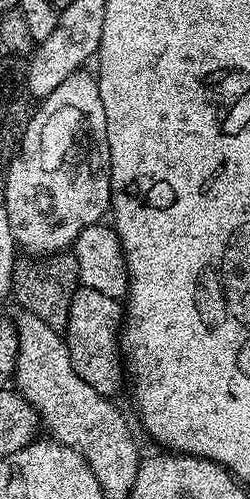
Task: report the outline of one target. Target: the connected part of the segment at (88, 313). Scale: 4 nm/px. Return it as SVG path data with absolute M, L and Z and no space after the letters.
M78 286L71 301L69 320L63 332L75 373L95 389L95 393L106 397L117 397L123 379L123 355L119 350L119 332L123 327L123 307L118 300L99 293L99 289Z

